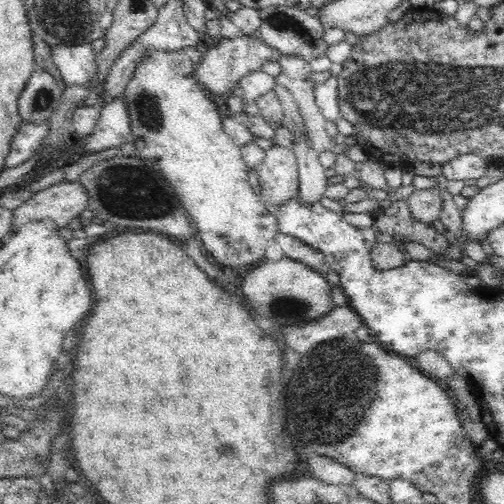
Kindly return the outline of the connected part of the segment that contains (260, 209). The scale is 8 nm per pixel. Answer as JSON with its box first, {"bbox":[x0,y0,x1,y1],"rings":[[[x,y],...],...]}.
{"bbox":[122,44,279,272],"rings":[[[199,44],[199,46],[191,46],[174,52],[168,52],[167,50],[150,50],[150,54],[148,54],[148,56],[144,54],[144,58],[138,62],[138,66],[136,66],[136,70],[134,70],[134,74],[132,74],[132,78],[130,78],[130,82],[128,82],[127,86],[124,88],[122,95],[124,95],[126,107],[128,107],[128,116],[130,117],[132,134],[135,138],[137,155],[149,164],[152,164],[152,166],[164,176],[164,179],[168,181],[172,188],[174,188],[186,212],[188,221],[192,223],[194,227],[197,227],[196,236],[203,242],[204,248],[206,248],[208,254],[211,254],[211,257],[215,259],[215,262],[218,265],[244,272],[265,260],[264,254],[266,254],[266,248],[268,248],[269,243],[274,242],[275,236],[279,232],[279,221],[277,220],[277,214],[272,213],[262,203],[260,196],[253,191],[252,186],[249,184],[249,169],[241,156],[241,148],[234,144],[230,137],[224,132],[218,106],[209,99],[208,92],[201,86],[198,86],[197,80],[195,79],[195,70],[202,58],[201,53],[203,48],[204,44]]]}

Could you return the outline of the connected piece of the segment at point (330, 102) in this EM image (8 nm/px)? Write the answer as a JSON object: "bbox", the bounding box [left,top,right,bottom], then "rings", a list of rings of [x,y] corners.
{"bbox":[314,62,343,122],"rings":[[[332,62],[330,66],[330,77],[324,82],[317,83],[314,88],[316,104],[319,106],[321,115],[326,120],[335,122],[340,118],[341,112],[338,102],[338,74],[341,73],[343,64]]]}

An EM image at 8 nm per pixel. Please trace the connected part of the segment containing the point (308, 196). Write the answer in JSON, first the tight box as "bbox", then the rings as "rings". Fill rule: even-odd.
{"bbox":[292,133,326,204],"rings":[[[294,133],[292,151],[297,159],[299,171],[299,196],[303,204],[316,204],[325,194],[326,170],[319,162],[319,152],[302,134]]]}

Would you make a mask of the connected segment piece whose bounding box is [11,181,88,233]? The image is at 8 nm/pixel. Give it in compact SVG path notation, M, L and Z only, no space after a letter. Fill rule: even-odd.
M62 181L46 190L34 193L21 206L13 210L11 233L18 232L24 224L52 221L55 228L66 227L78 218L88 206L88 192L80 182Z

